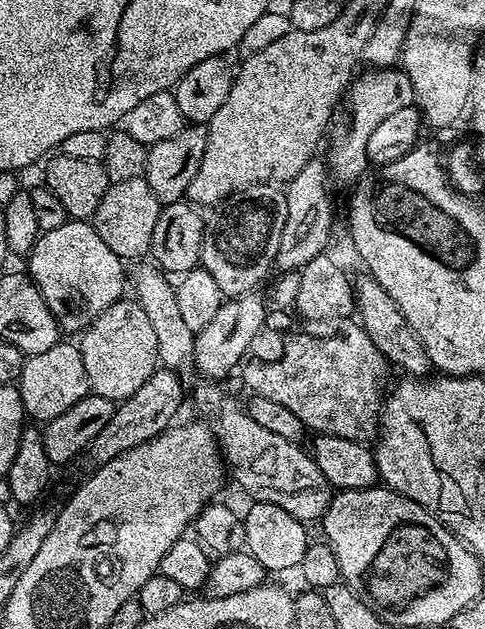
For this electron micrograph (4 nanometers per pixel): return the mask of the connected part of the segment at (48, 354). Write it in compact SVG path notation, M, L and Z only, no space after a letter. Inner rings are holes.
M60 341L44 353L36 353L27 358L24 369L17 381L17 389L22 398L22 409L27 416L39 419L42 425L52 422L60 413L68 413L76 401L91 394L88 373L84 369L84 357L73 342Z

